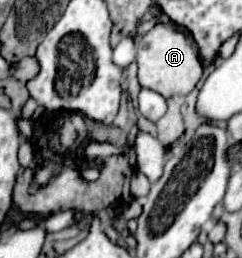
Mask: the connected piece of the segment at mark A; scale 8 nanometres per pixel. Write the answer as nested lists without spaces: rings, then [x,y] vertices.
[[[155,25],[137,45],[137,65],[139,65],[139,83],[145,89],[151,89],[163,97],[187,95],[195,89],[197,81],[203,75],[203,65],[199,61],[197,45],[179,29],[167,25]]]

